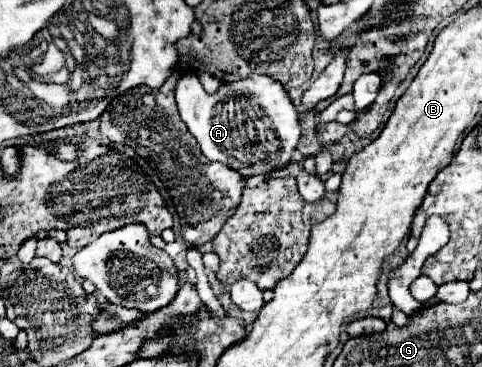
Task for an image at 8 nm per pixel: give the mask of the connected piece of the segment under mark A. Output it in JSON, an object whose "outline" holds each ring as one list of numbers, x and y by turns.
{"outline":[[182,75,176,83,176,103,178,103,178,113,182,121,186,123,188,131,196,137,202,153,210,161,220,161,244,177,256,175,256,173,270,173,274,167,284,165,290,161,296,143,300,139,300,119,298,113,282,87,276,79,270,79,268,75,250,75,240,81,232,83,222,83,216,93,206,93,202,83,198,81,196,75]]}

